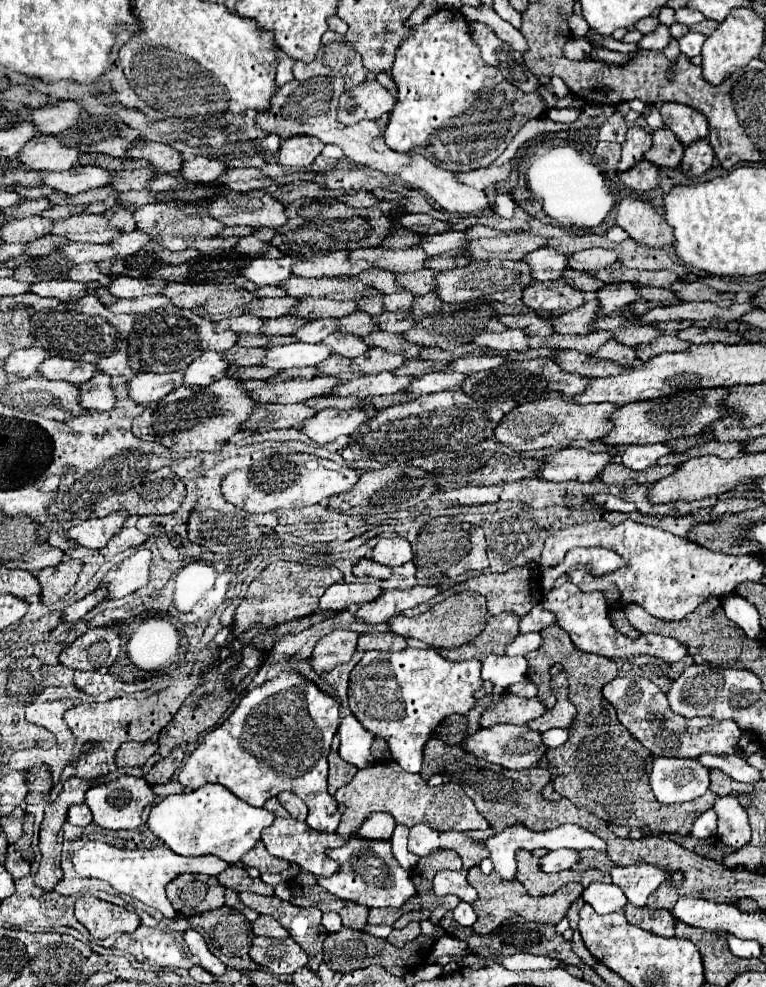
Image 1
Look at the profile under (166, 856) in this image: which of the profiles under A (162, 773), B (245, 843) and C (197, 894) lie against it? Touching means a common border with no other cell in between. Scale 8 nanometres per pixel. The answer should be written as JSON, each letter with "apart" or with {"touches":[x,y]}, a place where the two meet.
{"A":"apart","B":{"touches":[199,855]},"C":{"touches":[176,877]}}

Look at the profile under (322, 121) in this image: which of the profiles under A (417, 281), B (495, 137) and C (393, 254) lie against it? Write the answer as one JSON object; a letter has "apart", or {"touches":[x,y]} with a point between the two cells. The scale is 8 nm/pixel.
{"A":"apart","B":{"touches":[390,147]},"C":"apart"}

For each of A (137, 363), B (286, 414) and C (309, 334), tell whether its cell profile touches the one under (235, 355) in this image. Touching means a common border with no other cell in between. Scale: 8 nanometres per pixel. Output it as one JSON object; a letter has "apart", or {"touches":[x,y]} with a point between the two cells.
{"A":{"touches":[230,348]},"B":"apart","C":"apart"}

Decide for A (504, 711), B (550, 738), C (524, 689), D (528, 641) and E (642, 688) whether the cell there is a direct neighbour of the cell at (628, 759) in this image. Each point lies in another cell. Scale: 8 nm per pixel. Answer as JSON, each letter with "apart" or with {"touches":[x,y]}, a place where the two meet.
{"A":{"touches":[542,702]},"B":{"touches":[565,741]},"C":{"touches":[534,685]},"D":{"touches":[539,645]},"E":{"touches":[619,721]}}

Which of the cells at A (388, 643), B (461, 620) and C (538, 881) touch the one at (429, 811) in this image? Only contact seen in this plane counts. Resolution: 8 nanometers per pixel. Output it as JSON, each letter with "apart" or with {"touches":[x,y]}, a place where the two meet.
{"A":"apart","B":"apart","C":"apart"}

